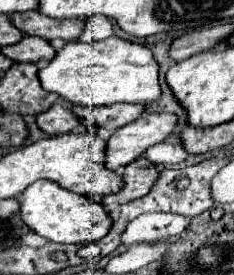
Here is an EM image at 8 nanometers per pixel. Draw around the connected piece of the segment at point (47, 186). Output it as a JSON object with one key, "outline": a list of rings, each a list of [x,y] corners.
{"outline":[[[41,179],[33,185],[29,185],[21,201],[21,219],[41,237],[55,241],[55,243],[93,243],[101,239],[111,229],[111,217],[105,211],[105,207],[91,197],[77,195],[73,191],[63,189],[59,183],[53,183],[49,179]]]}

